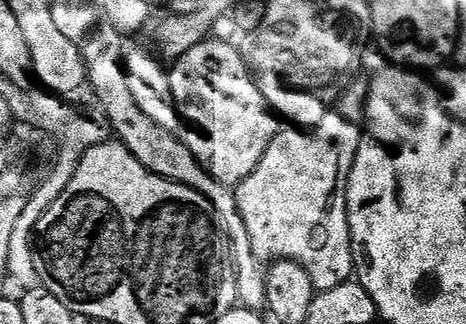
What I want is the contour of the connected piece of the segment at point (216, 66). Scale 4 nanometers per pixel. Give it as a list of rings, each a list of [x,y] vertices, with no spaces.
[[[215,41],[197,44],[197,48],[189,48],[185,56],[174,59],[169,70],[171,91],[180,119],[192,126],[192,130],[185,135],[185,141],[193,156],[215,179],[224,186],[234,188],[251,175],[257,164],[261,164],[261,158],[265,156],[281,126],[271,107],[267,105],[265,96],[261,96],[257,84],[251,79],[251,71],[244,64],[242,53],[236,47],[234,50],[227,42]]]

